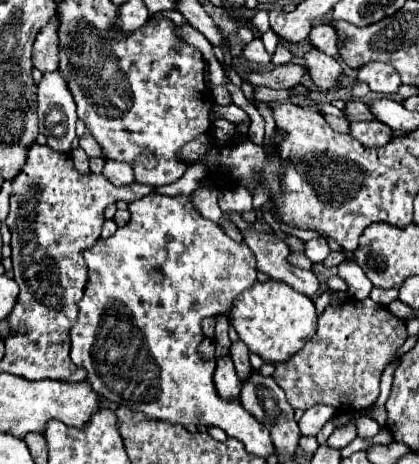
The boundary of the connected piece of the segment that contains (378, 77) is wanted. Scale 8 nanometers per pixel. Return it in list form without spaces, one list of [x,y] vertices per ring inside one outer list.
[[[370,62],[358,70],[358,80],[366,82],[372,92],[378,94],[396,94],[400,88],[398,72],[384,62]]]

